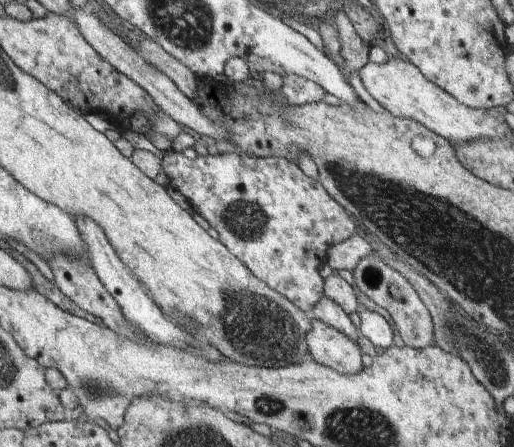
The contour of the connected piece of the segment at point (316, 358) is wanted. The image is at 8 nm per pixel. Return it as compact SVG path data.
M311 317L312 329L305 336L309 359L342 375L360 373L367 359L359 345L334 327Z

